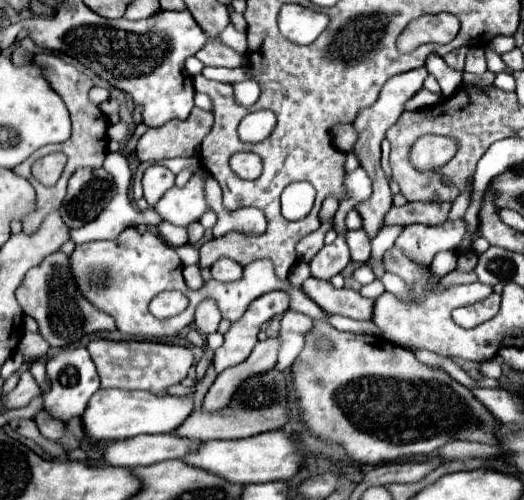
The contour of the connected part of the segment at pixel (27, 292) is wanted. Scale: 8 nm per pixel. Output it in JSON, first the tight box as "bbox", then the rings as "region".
{"bbox":[16,251,116,347],"region":[[[62,251],[48,255],[38,267],[26,273],[20,287],[16,289],[16,299],[22,311],[36,319],[40,335],[48,341],[50,347],[66,347],[88,333],[116,329],[114,319],[104,311],[94,309],[94,305],[78,291],[70,271],[70,257]]]}

